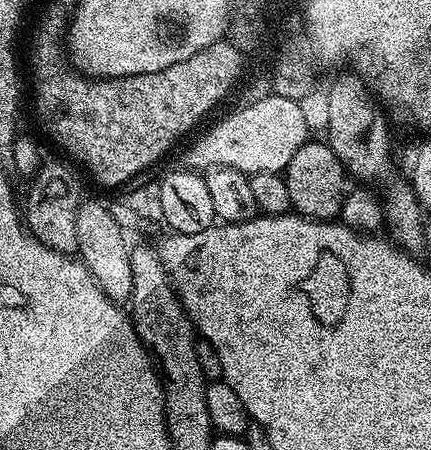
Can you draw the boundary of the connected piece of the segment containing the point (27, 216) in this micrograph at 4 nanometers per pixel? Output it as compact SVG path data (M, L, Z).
M41 164L31 178L28 206L23 206L22 217L28 232L43 245L59 253L72 255L78 250L78 207L82 194L80 181L76 178L77 170L71 164L68 165Z

